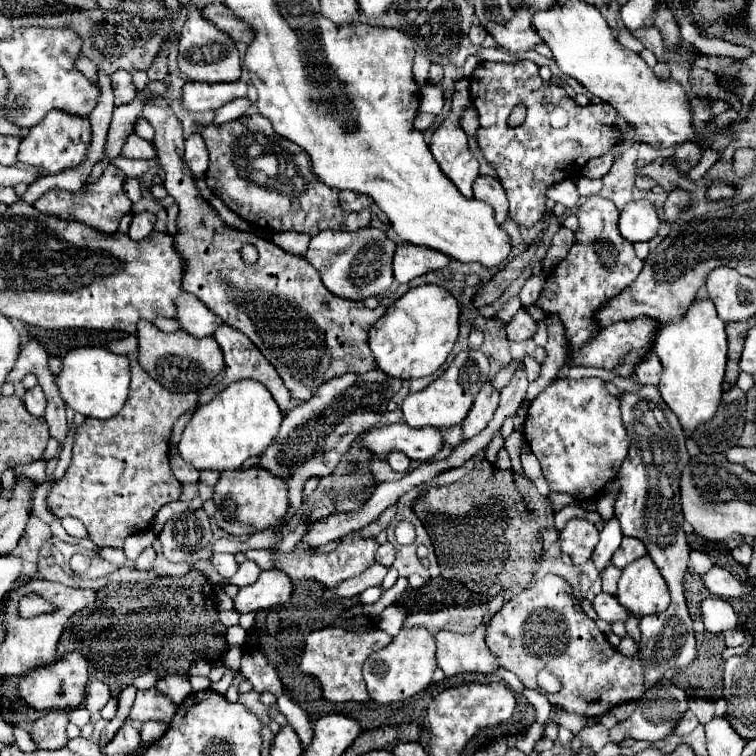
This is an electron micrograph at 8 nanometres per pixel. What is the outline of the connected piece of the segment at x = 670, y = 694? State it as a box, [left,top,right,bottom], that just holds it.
[611,684,687,742]

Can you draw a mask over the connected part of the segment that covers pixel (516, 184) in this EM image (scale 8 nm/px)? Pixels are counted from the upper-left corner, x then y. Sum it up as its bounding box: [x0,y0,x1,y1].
[471,60,621,226]

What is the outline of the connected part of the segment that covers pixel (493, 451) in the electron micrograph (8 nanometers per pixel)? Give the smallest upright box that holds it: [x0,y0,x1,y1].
[483,432,503,466]

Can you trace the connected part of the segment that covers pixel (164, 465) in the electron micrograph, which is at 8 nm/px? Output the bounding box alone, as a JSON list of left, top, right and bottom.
[47,360,199,548]

